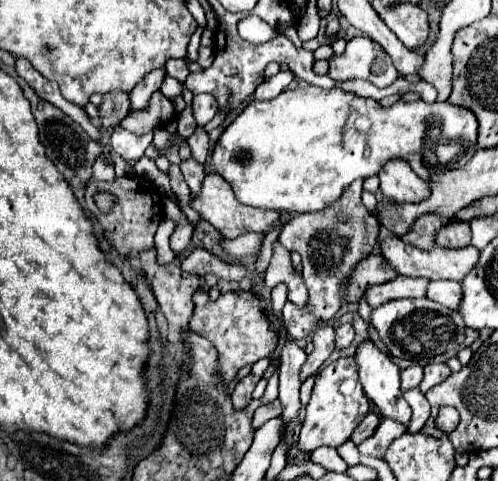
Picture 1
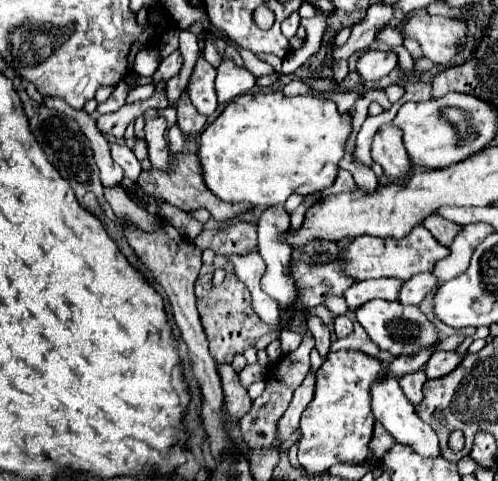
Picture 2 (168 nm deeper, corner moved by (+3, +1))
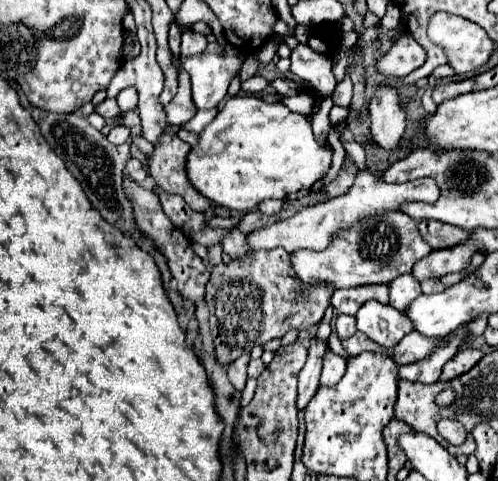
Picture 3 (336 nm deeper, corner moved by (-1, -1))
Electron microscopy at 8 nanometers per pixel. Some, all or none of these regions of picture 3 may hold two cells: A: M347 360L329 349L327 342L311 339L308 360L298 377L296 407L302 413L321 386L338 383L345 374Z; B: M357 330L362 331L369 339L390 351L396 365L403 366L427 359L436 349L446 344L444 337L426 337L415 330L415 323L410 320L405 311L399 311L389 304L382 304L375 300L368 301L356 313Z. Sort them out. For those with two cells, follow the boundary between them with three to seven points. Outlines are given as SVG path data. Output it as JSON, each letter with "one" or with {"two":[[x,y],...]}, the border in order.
{"A":{"two":[[328,349],[324,352],[322,358],[319,376],[320,386]]},"B":{"two":[[415,330],[408,332],[390,351]]}}

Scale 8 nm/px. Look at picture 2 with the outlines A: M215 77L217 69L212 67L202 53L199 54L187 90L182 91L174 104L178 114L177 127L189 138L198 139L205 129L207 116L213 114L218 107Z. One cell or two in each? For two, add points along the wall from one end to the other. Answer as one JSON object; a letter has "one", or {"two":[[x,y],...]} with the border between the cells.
{"A":{"two":[[187,90],[191,103],[206,116]]}}

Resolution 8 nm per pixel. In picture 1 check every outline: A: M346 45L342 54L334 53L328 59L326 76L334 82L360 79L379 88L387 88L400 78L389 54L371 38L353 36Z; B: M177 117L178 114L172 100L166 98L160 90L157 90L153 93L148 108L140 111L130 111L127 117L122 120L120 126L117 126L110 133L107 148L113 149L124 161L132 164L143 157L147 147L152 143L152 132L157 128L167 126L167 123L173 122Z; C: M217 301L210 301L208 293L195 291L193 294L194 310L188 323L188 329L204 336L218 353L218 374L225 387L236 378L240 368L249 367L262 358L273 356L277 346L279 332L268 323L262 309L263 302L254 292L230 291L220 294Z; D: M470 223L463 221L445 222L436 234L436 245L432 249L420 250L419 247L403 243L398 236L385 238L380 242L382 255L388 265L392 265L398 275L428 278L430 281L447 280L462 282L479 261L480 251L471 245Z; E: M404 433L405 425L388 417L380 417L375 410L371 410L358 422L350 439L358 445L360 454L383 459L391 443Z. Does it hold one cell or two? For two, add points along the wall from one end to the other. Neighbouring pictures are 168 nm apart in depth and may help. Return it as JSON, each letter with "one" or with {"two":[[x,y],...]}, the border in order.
{"A":"one","B":{"two":[[120,126],[138,135],[151,133]]},"C":"one","D":{"two":[[436,245],[451,248],[470,245]]},"E":{"two":[[380,417],[373,433],[357,444]]}}

